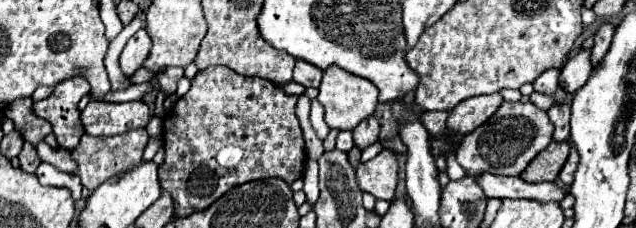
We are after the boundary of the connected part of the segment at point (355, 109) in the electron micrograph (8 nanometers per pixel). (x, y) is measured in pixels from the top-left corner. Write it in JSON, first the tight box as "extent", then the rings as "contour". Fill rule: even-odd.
{"extent":[317,65,377,129],"contour":[[[331,65],[327,71],[323,71],[323,79],[319,85],[319,95],[317,99],[325,107],[325,121],[329,127],[335,129],[355,129],[363,119],[371,117],[377,105],[377,87],[371,85],[363,77],[355,77],[349,71]]]}

